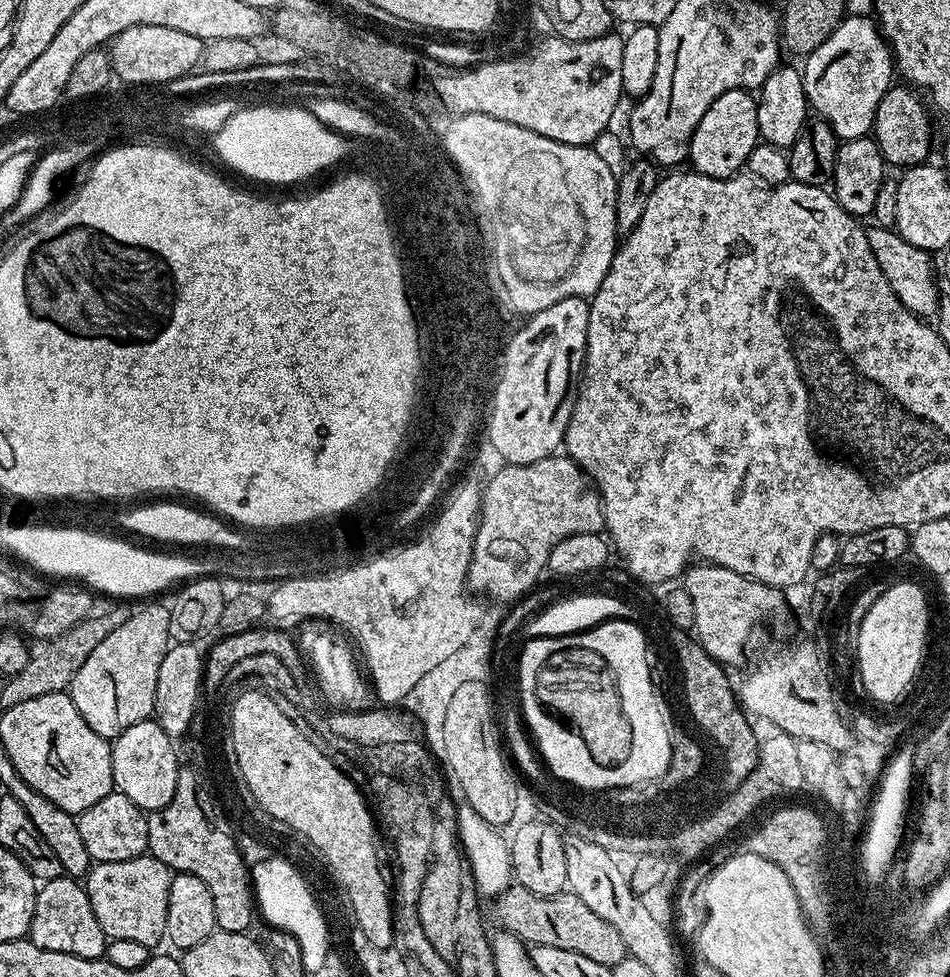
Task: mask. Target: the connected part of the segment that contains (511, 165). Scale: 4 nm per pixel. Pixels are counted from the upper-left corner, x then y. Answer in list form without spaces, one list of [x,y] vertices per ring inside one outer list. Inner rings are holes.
[[[465,112],[452,118],[448,129],[444,132],[442,148],[448,159],[460,171],[463,187],[470,197],[471,215],[472,212],[476,215],[474,232],[478,237],[479,247],[481,244],[485,254],[488,255],[488,268],[492,271],[493,278],[505,288],[502,300],[509,309],[512,309],[516,314],[522,314],[522,312],[531,314],[554,306],[554,302],[562,302],[562,298],[574,298],[575,296],[591,298],[596,293],[598,286],[602,286],[602,278],[606,278],[606,274],[610,270],[610,262],[618,247],[618,231],[615,216],[617,176],[610,170],[610,166],[606,166],[606,162],[602,162],[602,158],[598,158],[595,150],[583,144],[563,144],[557,140],[546,138],[542,134],[534,134],[534,130],[514,126],[510,122],[487,116],[481,112]]]

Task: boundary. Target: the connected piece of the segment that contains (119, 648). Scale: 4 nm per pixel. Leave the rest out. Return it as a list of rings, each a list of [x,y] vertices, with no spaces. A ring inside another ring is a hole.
[[[165,605],[137,607],[132,617],[114,630],[86,658],[78,674],[74,674],[70,695],[78,714],[86,718],[90,730],[111,742],[138,722],[149,719],[156,711],[158,666],[170,647],[170,614]]]

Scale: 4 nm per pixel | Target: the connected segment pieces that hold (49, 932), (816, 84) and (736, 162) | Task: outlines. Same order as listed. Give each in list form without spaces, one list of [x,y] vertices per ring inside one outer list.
[[[68,875],[43,881],[37,887],[34,918],[30,922],[27,939],[39,948],[54,950],[58,954],[74,954],[87,960],[101,959],[110,943],[102,926],[98,926],[98,918],[94,918],[87,887],[79,879]]]
[[[848,14],[836,27],[834,34],[830,34],[830,38],[826,38],[826,42],[818,46],[818,50],[814,50],[806,57],[802,64],[802,75],[804,93],[808,95],[811,111],[819,119],[826,121],[841,141],[856,140],[860,136],[868,136],[871,133],[878,102],[882,102],[888,89],[893,87],[892,49],[888,47],[888,41],[884,39],[875,19]]]
[[[742,88],[726,90],[726,94],[714,98],[688,143],[688,160],[695,171],[710,178],[726,178],[737,175],[747,165],[750,150],[761,143],[756,101],[757,97],[751,91]]]

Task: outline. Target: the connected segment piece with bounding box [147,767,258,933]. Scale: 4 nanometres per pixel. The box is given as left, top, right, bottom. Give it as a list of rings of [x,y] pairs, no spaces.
[[[183,767],[178,774],[178,782],[174,790],[174,798],[166,806],[162,806],[157,812],[147,813],[148,818],[148,852],[154,858],[172,869],[173,873],[185,872],[194,874],[194,878],[202,878],[206,886],[210,886],[210,895],[214,897],[214,918],[217,929],[222,931],[247,933],[252,924],[252,912],[257,911],[258,905],[252,887],[252,877],[249,865],[244,865],[244,856],[240,853],[238,840],[231,836],[225,836],[225,828],[220,826],[220,820],[212,811],[204,792],[197,787],[195,776]]]

